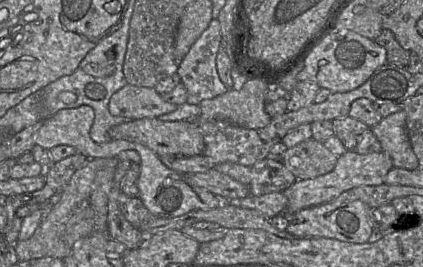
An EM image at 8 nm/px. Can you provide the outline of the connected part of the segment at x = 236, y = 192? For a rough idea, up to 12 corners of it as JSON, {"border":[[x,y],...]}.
{"border":[[217,171],[185,176],[224,203],[238,203],[249,186]]}

